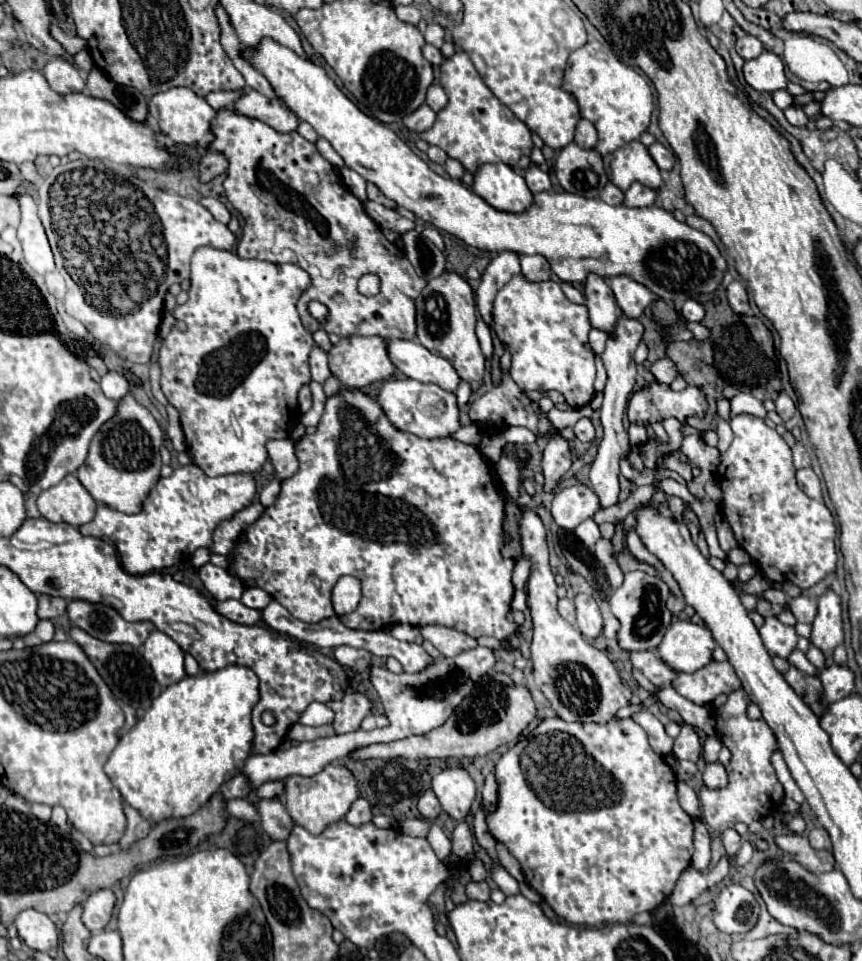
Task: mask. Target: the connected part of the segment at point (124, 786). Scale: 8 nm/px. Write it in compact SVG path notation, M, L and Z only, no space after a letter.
M228 665L224 669L204 671L194 677L186 675L182 681L166 687L152 701L146 715L120 737L116 749L104 765L104 771L118 787L124 801L138 809L148 821L156 823L170 817L192 815L246 763L254 739L250 713L258 699L258 677L248 667Z

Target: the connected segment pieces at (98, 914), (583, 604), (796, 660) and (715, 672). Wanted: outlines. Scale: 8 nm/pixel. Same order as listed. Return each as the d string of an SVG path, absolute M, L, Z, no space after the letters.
M100 889L100 891L92 893L84 903L84 915L82 915L84 925L92 933L102 931L112 917L114 905L116 905L116 897L114 897L112 889Z
M578 593L574 603L576 603L576 625L580 633L588 639L596 639L602 633L602 625L604 625L598 603L594 601L594 597L584 593Z
M798 651L798 655L790 655L788 661L790 661L792 665L796 665L800 671L804 671L804 673L808 673L808 675L814 675L814 677L818 677L820 671L822 671L822 669L814 667L814 665L806 659L806 655L804 655L802 651Z
M710 661L706 667L694 673L678 673L672 687L696 705L712 703L714 697L720 693L732 693L742 687L740 679L736 677L732 665L728 661Z

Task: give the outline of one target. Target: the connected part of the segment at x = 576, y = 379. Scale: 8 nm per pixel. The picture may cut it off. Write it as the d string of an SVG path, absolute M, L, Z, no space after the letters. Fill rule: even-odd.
M522 275L512 277L496 295L494 299L494 331L502 343L506 343L512 351L512 379L518 383L520 389L526 391L548 391L556 389L564 393L570 407L578 409L582 405L588 405L594 397L594 377L596 377L596 365L594 365L594 353L588 345L588 333L590 333L590 321L588 321L588 309L584 305L570 303L556 281L542 281L542 283L530 283Z

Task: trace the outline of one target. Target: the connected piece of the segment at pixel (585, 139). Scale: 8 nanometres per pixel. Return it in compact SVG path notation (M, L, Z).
M580 119L576 125L574 143L578 143L580 147L586 147L586 149L594 149L596 141L598 141L598 133L596 133L594 125L588 119Z

